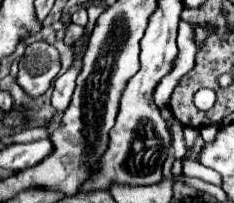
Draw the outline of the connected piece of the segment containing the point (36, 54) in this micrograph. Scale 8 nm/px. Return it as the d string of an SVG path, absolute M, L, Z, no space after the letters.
M36 41L28 45L24 55L20 57L20 71L16 81L28 97L38 99L48 91L58 71L60 71L60 55L56 47L44 41Z

